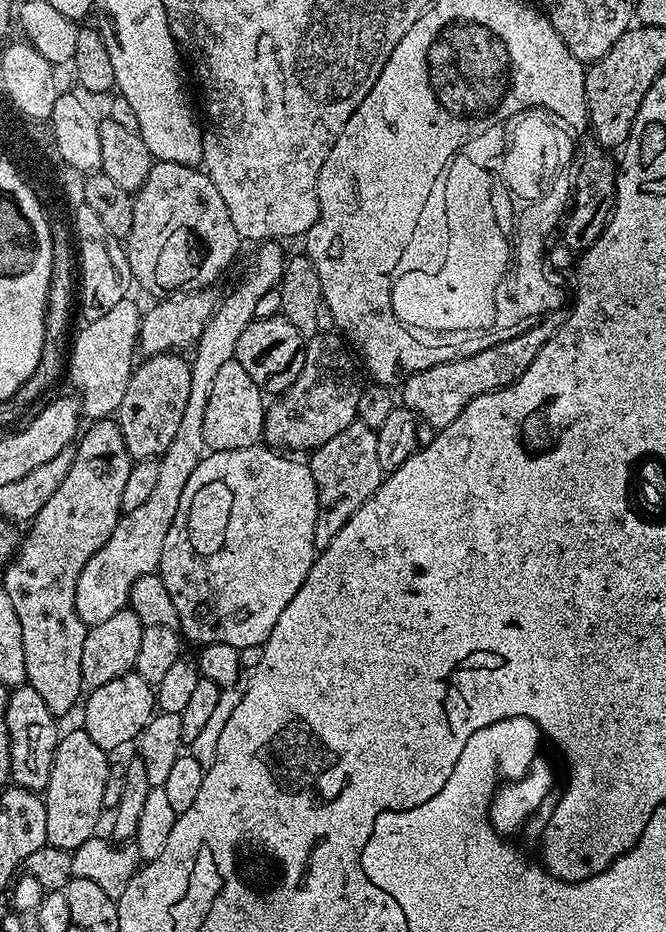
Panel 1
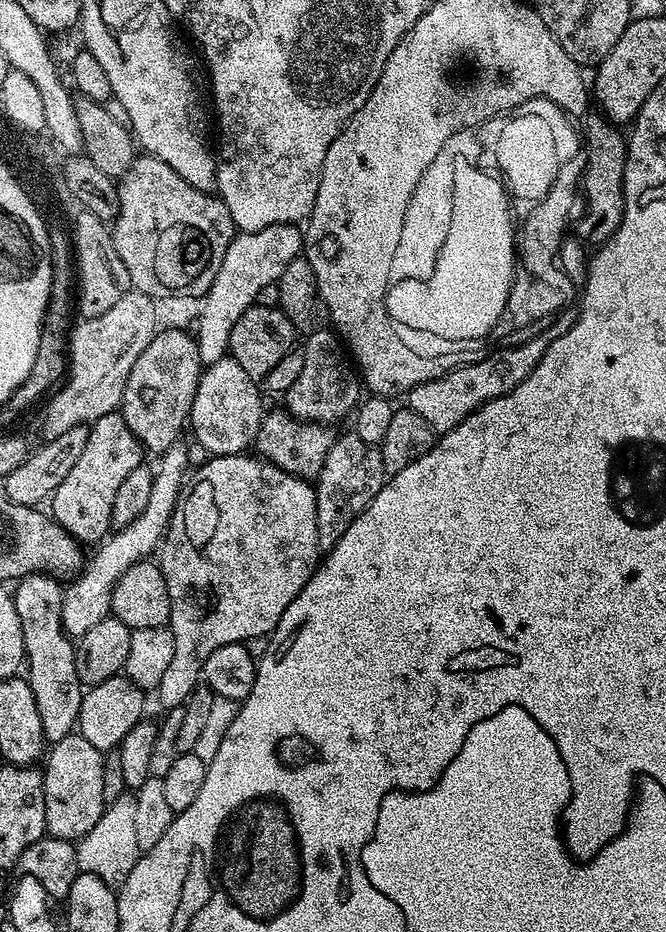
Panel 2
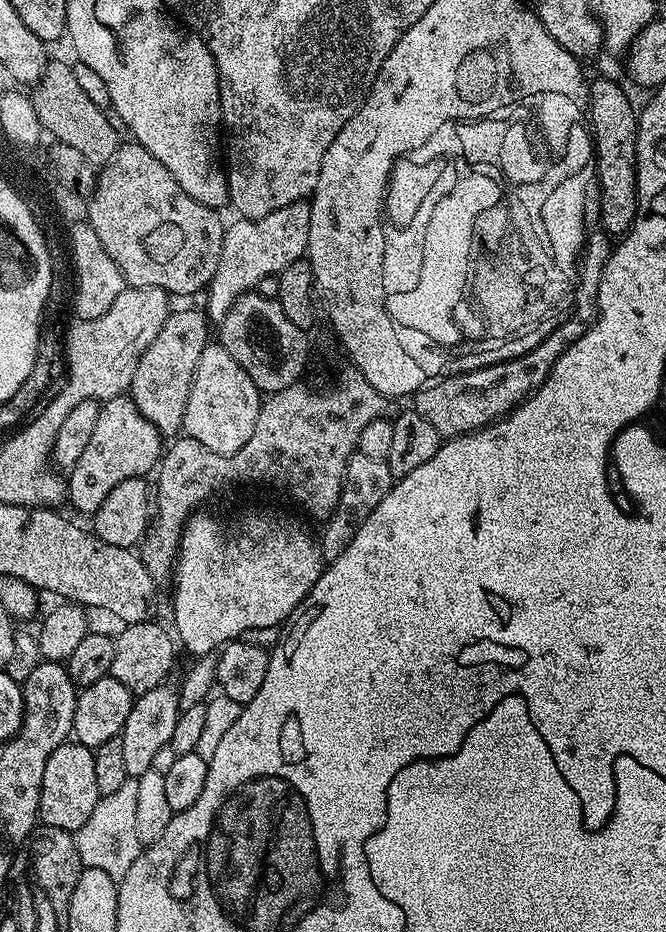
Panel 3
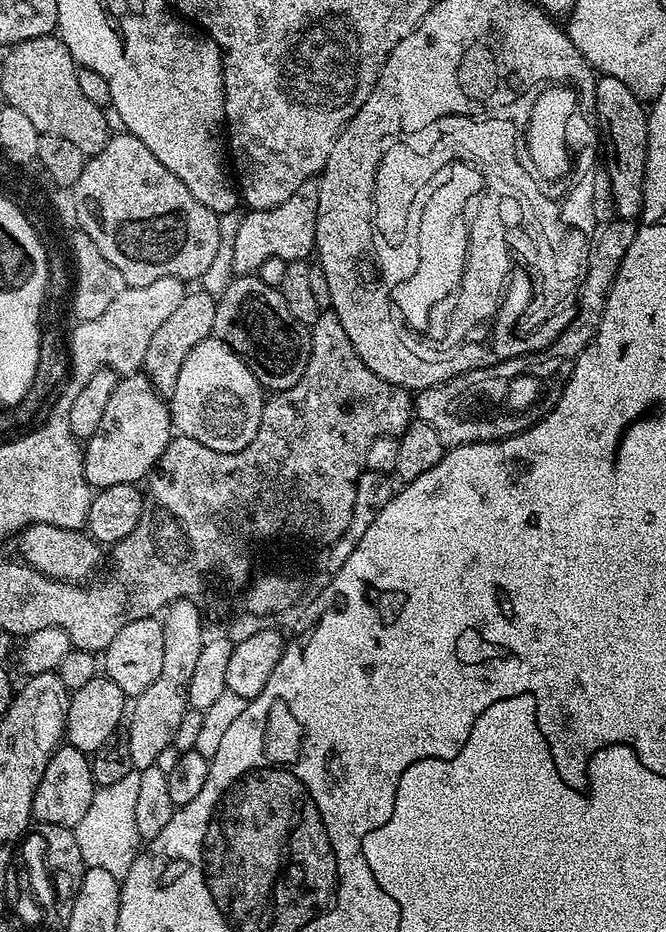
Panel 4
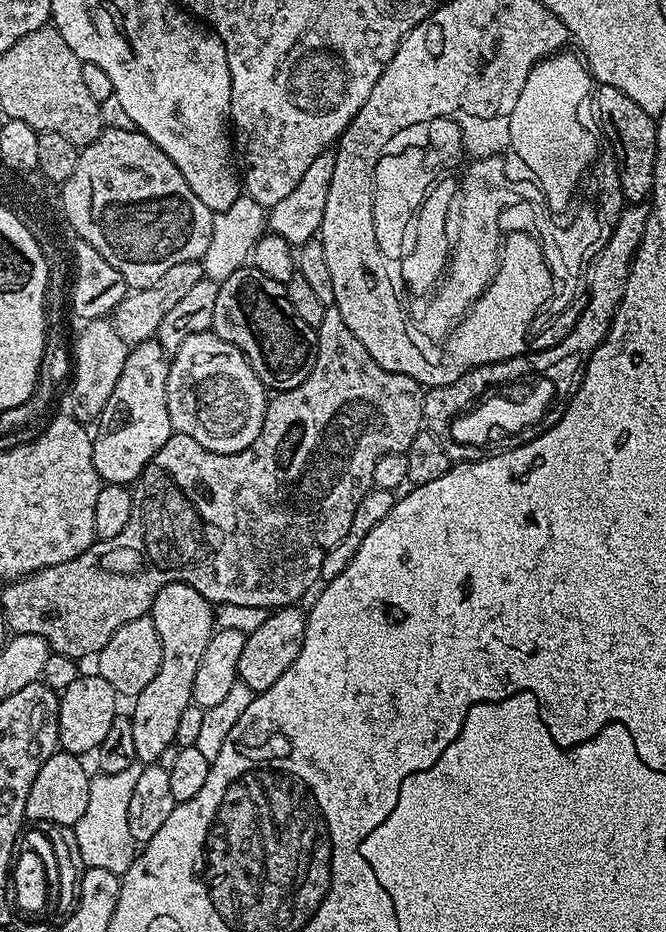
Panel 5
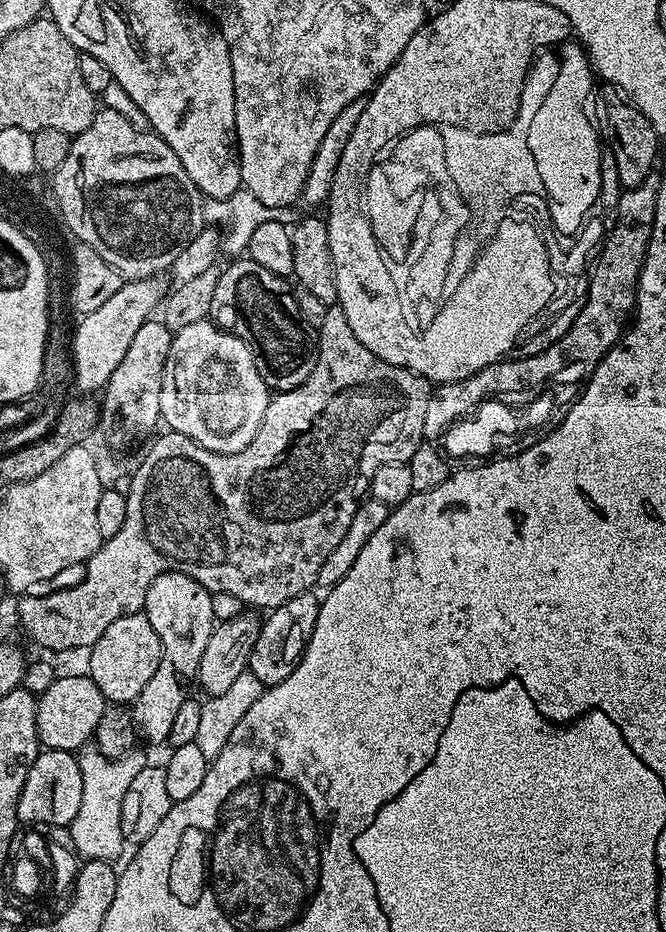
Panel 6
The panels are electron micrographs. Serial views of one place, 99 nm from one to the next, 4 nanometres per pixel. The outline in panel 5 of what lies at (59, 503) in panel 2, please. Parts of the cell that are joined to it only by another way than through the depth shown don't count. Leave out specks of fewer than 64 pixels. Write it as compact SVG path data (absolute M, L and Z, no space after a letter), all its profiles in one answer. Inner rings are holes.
M155 338L129 347L126 366L122 366L122 374L106 398L106 406L94 424L96 437L90 441L94 470L104 484L131 485L171 438L174 429L166 402L169 363L169 355Z

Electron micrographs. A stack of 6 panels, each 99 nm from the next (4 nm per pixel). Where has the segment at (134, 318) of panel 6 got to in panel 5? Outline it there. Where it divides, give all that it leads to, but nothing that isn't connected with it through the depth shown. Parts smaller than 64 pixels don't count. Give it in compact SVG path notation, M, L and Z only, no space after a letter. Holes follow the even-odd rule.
M101 318L98 320L90 320L87 321L83 325L85 328L81 330L80 337L77 340L74 340L74 367L71 369L70 373L70 386L72 384L72 389L68 392L68 408L72 411L71 419L75 421L77 420L80 424L88 424L91 425L93 422L99 420L100 415L102 414L102 410L106 406L106 398L110 398L110 393L114 390L114 385L118 382L118 374L122 374L122 366L126 366L126 358L128 357L129 345L125 344L124 339L116 332L116 327L113 326L111 319Z

